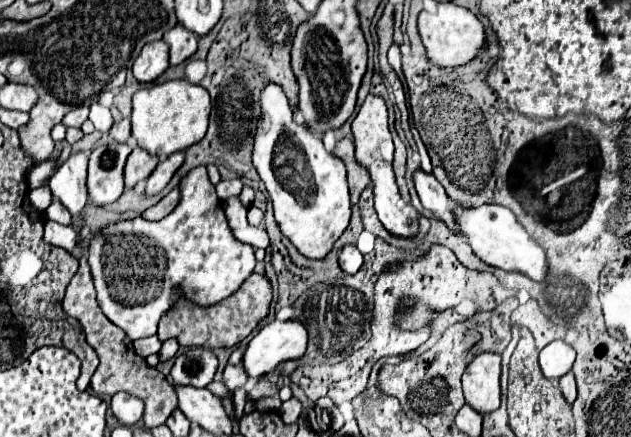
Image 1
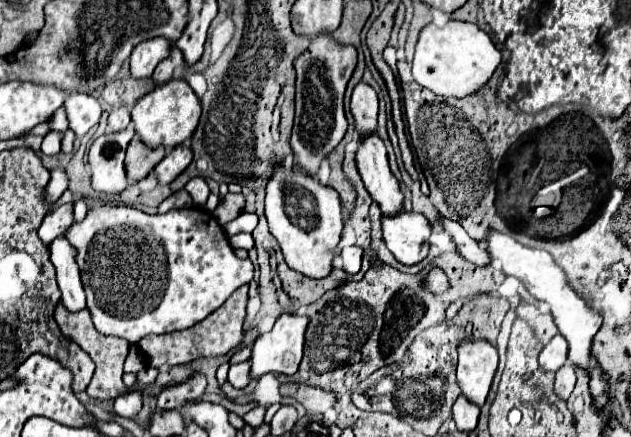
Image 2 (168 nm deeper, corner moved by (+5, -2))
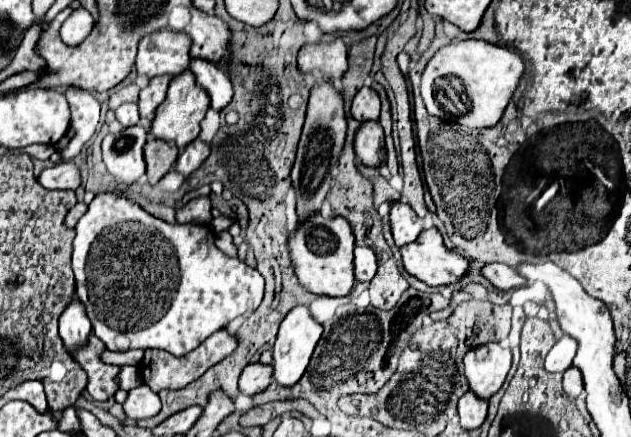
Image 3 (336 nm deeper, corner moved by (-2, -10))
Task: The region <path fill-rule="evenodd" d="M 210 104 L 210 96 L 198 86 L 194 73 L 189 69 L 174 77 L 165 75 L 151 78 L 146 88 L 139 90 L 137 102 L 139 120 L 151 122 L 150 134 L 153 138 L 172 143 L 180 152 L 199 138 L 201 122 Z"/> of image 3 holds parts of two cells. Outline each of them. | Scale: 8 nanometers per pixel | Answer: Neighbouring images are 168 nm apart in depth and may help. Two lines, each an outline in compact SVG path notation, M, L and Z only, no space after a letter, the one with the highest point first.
M186 69L170 80L167 96L159 109L156 109L154 120L151 122L150 134L153 138L172 143L181 152L190 142L199 138L201 122L211 107L210 104L210 96L198 86L194 73Z
M165 75L150 79L146 88L139 90L139 100L137 102L139 120L153 122L156 109L164 102L170 80L173 76Z

